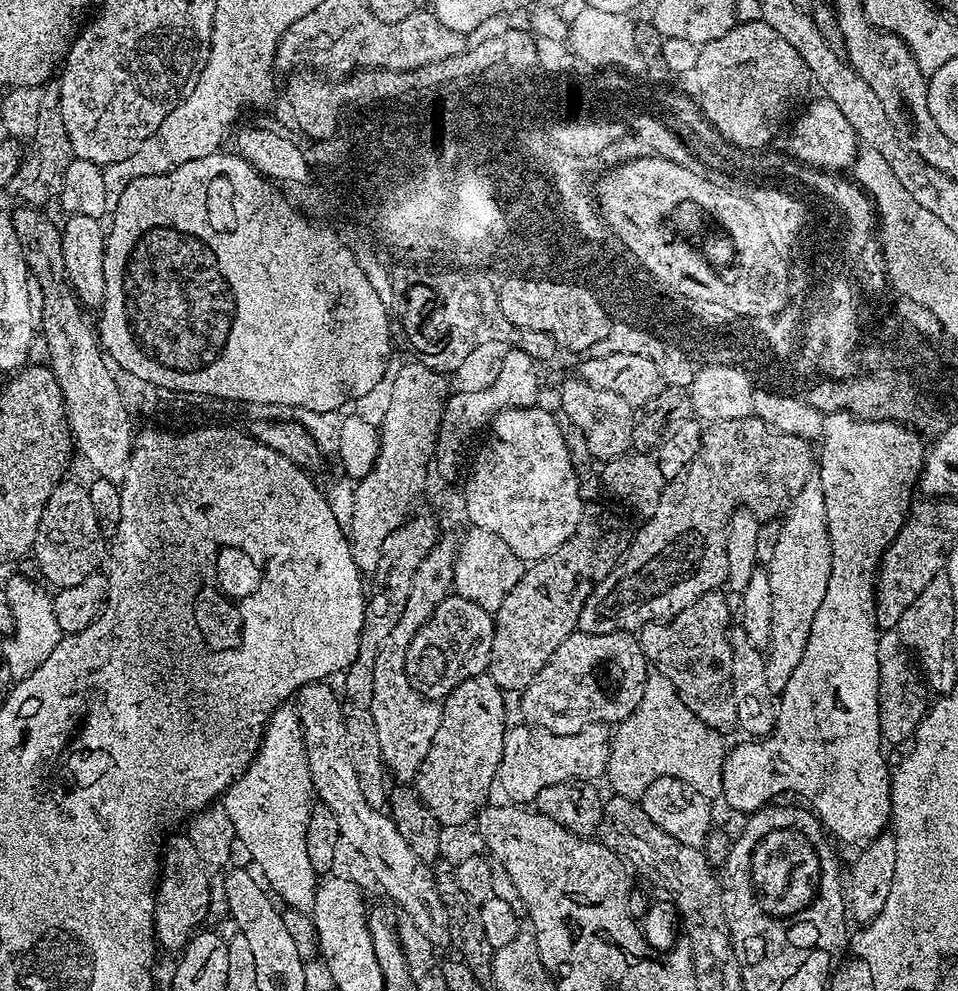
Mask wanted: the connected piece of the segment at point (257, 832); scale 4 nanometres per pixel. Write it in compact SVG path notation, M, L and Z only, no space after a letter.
M292 706L275 708L272 717L264 725L264 737L260 739L260 749L256 752L256 757L232 781L232 785L222 797L222 805L230 821L233 822L236 838L241 839L250 850L252 864L260 867L259 875L262 880L264 875L263 883L270 889L271 895L281 905L289 904L304 914L312 911L318 883L318 874L314 866L310 866L310 857L306 854L306 826L313 803L314 789L304 749L304 731L300 725L300 716Z

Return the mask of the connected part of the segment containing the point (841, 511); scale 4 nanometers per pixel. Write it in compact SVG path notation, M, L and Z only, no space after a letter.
M841 410L825 415L824 435L819 447L821 448L818 448L818 470L822 472L820 481L826 502L830 550L832 551L832 573L826 588L826 598L822 600L822 606L818 608L818 614L814 616L810 638L802 650L802 658L798 662L798 666L794 666L794 674L790 674L786 686L779 693L775 731L767 739L776 746L776 773L782 774L784 785L793 793L796 791L798 795L805 796L813 804L811 807L818 813L820 823L833 837L836 835L844 844L863 846L885 831L892 819L892 778L890 764L888 768L887 762L884 761L885 745L882 743L880 735L880 715L878 714L878 666L880 665L878 642L881 629L876 627L876 577L880 567L880 559L884 557L888 544L896 537L905 520L909 519L908 507L912 504L912 488L914 492L924 467L926 444L913 429L902 424L882 420L860 420L851 412Z

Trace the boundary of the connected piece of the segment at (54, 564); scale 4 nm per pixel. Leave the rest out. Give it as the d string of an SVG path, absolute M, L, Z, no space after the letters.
M71 478L61 480L50 498L46 498L46 506L38 522L34 559L39 575L45 576L56 590L78 586L82 578L101 567L100 539L102 533L98 518L94 518L94 506L90 503L87 487Z

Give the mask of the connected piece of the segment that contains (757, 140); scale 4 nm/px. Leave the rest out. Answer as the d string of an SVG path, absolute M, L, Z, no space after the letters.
M759 18L748 20L745 24L744 21L738 22L726 34L722 34L722 38L700 45L698 66L694 66L690 80L696 83L696 104L718 134L736 147L753 150L769 147L767 144L775 138L784 119L793 115L792 107L803 98L808 84L810 88L808 67L806 62L802 62L798 50L794 50L794 46L790 46L790 42L786 42L786 38L778 34L778 30Z

